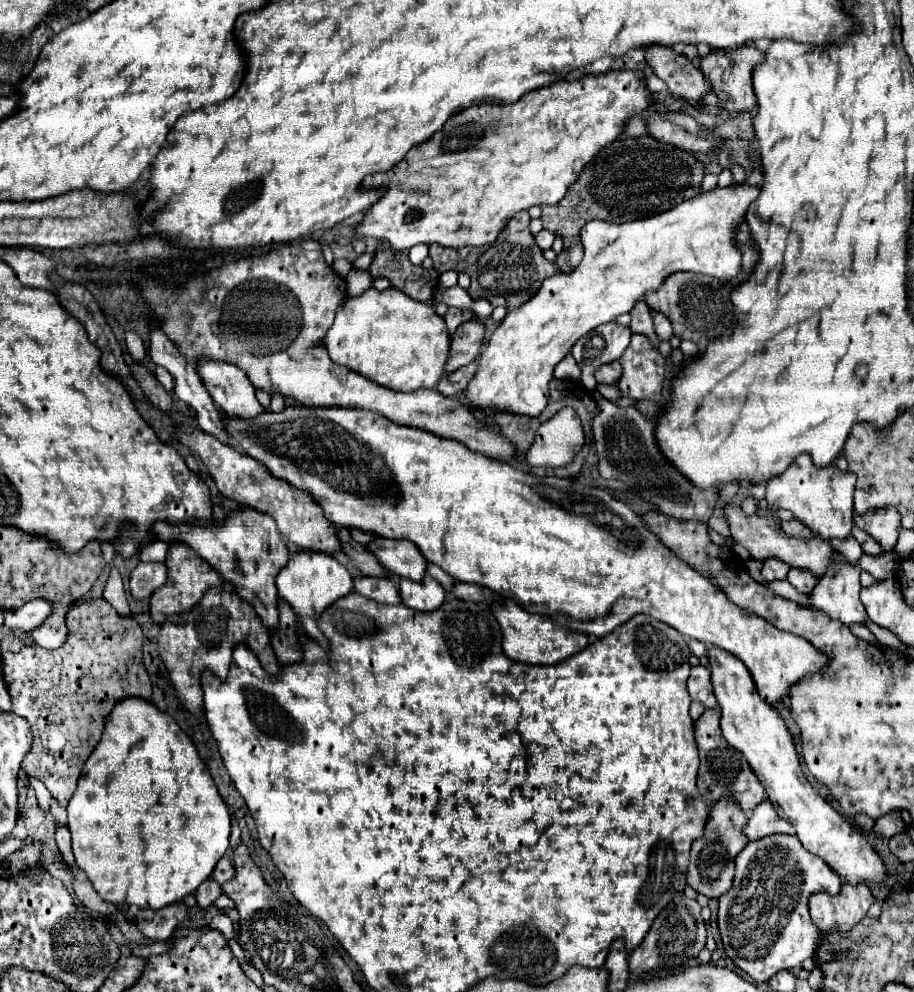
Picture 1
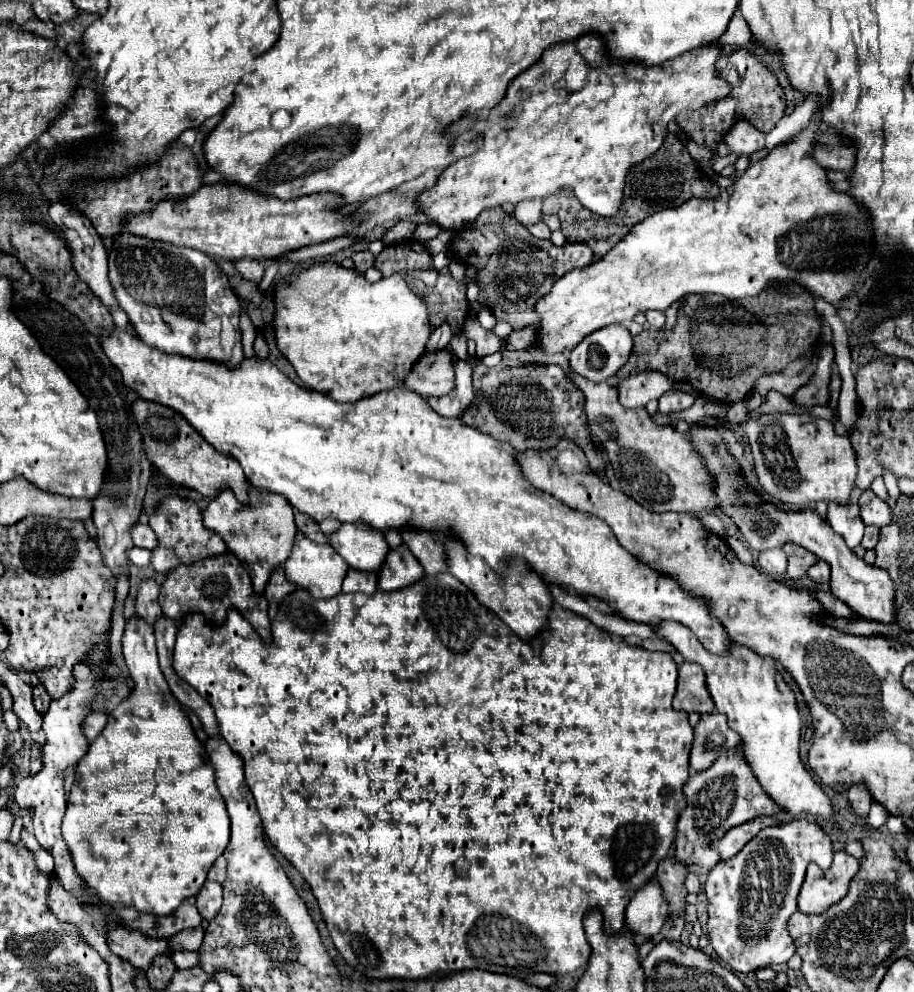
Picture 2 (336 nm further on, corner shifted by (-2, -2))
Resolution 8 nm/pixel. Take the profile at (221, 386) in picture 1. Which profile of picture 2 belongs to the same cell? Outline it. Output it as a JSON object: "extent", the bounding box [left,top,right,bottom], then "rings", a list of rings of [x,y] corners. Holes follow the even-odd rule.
{"extent":[109,233,243,369],"rings":[[[123,233],[109,253],[109,281],[119,307],[129,315],[137,335],[147,345],[171,355],[223,363],[229,369],[241,365],[243,351],[239,339],[233,359],[225,359],[221,349],[223,317],[229,317],[237,325],[239,301],[227,275],[205,253]]]}

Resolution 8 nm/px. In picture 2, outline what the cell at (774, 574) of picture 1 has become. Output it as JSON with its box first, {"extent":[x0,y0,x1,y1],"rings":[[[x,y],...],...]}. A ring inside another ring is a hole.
{"extent":[759,549,787,577],"rings":[[[769,549],[769,551],[759,553],[759,567],[761,567],[761,571],[765,571],[767,575],[773,575],[773,577],[785,575],[787,557],[785,557],[783,549]]]}

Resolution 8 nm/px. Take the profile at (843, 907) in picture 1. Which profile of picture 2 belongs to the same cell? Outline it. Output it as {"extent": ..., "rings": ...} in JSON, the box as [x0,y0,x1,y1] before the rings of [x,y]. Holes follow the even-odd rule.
{"extent":[799,851,859,915],"rings":[[[845,851],[835,853],[829,871],[821,871],[815,863],[807,867],[807,875],[799,893],[799,911],[809,915],[821,915],[847,895],[849,883],[859,871],[859,861]]]}

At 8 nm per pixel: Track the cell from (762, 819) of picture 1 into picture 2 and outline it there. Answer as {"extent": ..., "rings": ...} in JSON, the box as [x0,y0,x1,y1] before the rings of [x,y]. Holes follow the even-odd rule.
{"extent":[715,817,773,859],"rings":[[[757,817],[753,821],[747,821],[743,825],[735,827],[735,829],[729,829],[725,833],[725,837],[715,843],[715,847],[721,853],[721,859],[731,859],[733,855],[737,855],[767,825],[769,819],[773,819],[773,817]]]}

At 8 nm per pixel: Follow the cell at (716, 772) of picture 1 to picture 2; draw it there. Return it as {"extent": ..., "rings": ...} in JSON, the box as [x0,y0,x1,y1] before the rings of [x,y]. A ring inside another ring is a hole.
{"extent":[689,713,741,771],"rings":[[[703,713],[695,725],[695,739],[691,747],[689,765],[693,771],[705,771],[713,765],[715,753],[725,753],[741,743],[739,735],[729,729],[727,717],[721,713]]]}

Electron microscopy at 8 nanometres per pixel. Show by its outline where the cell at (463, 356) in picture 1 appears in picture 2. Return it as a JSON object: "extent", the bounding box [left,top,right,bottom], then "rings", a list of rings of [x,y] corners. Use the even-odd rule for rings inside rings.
{"extent":[405,349,455,397],"rings":[[[445,349],[439,353],[425,353],[405,377],[405,387],[421,397],[447,395],[455,387],[453,355]]]}

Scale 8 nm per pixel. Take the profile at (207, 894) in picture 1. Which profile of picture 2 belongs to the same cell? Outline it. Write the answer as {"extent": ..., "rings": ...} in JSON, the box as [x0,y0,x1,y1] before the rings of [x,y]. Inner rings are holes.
{"extent":[195,881,223,921],"rings":[[[205,881],[201,891],[197,893],[195,907],[199,909],[203,919],[211,921],[211,917],[215,917],[215,913],[219,913],[221,901],[223,901],[223,887],[215,881]]]}

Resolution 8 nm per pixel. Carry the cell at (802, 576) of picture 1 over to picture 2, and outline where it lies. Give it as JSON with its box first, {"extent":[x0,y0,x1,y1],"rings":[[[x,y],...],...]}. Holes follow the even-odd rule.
{"extent":[807,561,829,583],"rings":[[[817,561],[809,571],[807,571],[809,579],[815,583],[827,583],[829,581],[829,565],[825,561]]]}

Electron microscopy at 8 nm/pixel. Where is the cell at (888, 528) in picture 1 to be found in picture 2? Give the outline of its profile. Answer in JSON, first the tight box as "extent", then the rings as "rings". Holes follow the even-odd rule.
{"extent":[859,489,893,527],"rings":[[[867,489],[867,491],[861,493],[861,497],[859,497],[859,509],[861,509],[861,519],[863,519],[865,525],[885,527],[893,519],[889,505],[885,501],[881,501],[871,489]]]}

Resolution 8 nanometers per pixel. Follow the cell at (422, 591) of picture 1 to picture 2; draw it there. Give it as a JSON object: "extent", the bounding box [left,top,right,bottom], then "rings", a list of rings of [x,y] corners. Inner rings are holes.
{"extent":[379,545,423,591],"rings":[[[401,545],[399,549],[391,549],[385,565],[379,571],[379,589],[395,591],[411,585],[411,581],[419,581],[423,577],[423,567],[415,559],[415,555]]]}

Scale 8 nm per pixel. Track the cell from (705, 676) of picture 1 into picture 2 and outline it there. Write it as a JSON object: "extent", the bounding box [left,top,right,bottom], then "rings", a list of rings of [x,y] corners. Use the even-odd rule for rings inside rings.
{"extent":[673,661,715,713],"rings":[[[685,661],[679,667],[679,681],[677,681],[673,707],[687,711],[687,713],[691,711],[711,713],[715,709],[713,699],[705,687],[705,673],[697,663]]]}

